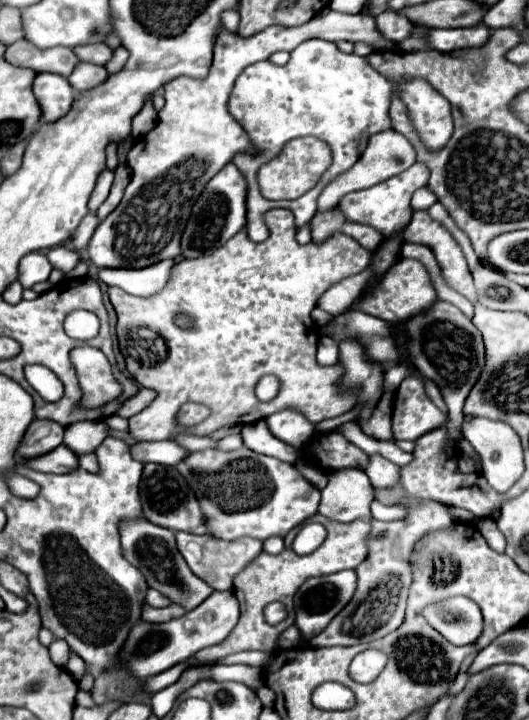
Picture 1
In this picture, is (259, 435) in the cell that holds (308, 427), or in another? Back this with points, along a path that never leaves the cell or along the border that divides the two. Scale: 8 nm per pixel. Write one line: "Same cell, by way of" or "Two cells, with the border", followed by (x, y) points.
Two cells, with the border (265, 419), (270, 432), (278, 440), (297, 448), (301, 452)

